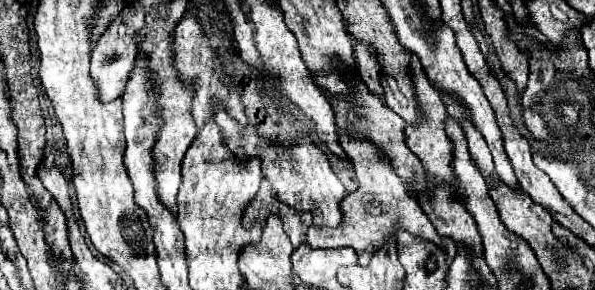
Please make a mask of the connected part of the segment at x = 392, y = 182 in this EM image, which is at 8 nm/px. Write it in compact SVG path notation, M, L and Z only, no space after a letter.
M325 94L336 113L336 128L341 147L354 165L356 178L359 178L359 187L354 193L346 195L346 199L340 203L342 207L342 223L336 229L316 229L310 227L306 243L310 243L312 247L352 247L358 253L360 265L368 265L370 261L370 253L374 253L376 249L380 249L380 245L384 245L384 241L388 237L392 237L392 233L396 231L396 227L406 229L412 235L418 235L426 241L432 241L436 245L444 245L446 253L448 253L448 263L452 263L452 257L456 257L458 249L456 243L452 243L452 239L448 237L440 237L434 229L434 225L430 223L430 219L426 217L426 213L420 209L418 201L412 199L406 193L404 181L392 171L392 165L386 156L374 145L368 143L365 139L350 139L346 137L344 131L344 119L352 119L354 113L350 113L350 105L340 98L332 97Z

